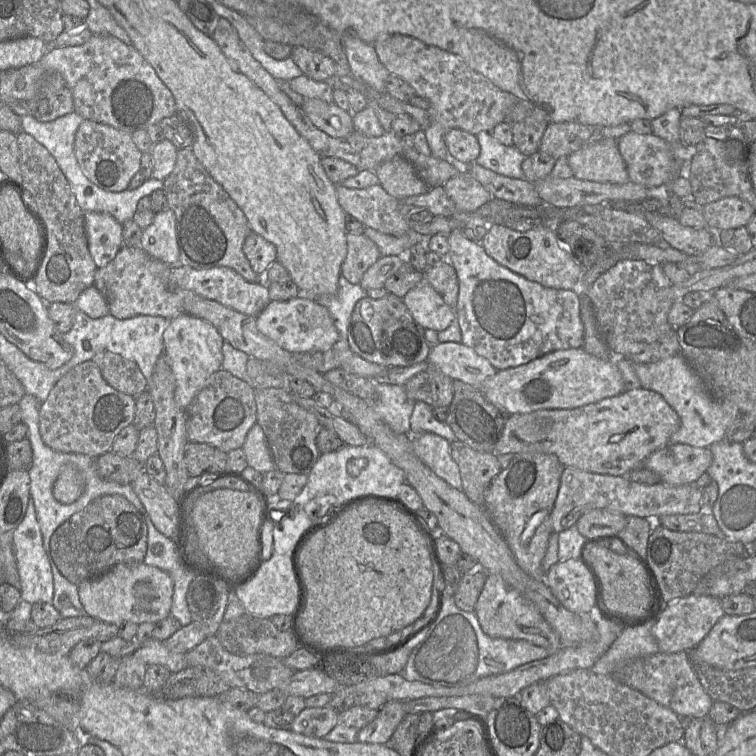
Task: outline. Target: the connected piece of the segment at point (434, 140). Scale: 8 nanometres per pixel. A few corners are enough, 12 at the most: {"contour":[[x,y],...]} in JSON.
{"contour":[[391,34],[390,74],[427,99],[431,155],[451,129],[477,135],[519,101],[461,57]]}

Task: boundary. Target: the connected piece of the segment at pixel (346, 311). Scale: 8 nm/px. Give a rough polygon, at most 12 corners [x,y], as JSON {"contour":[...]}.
{"contour":[[340,276],[335,295],[314,300],[327,308],[347,340],[353,309],[367,291]]}

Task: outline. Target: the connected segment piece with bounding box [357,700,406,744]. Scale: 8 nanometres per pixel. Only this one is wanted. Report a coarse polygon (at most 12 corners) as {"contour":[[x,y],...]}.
{"contour":[[388,700],[377,717],[358,730],[357,742],[389,744],[406,715]]}

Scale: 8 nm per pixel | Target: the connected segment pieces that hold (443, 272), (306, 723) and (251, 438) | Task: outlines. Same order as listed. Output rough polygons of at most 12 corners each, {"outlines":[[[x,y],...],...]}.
{"outlines":[[[444,258],[428,268],[424,278],[456,309],[459,281]],[[330,706],[303,709],[291,731],[323,738],[339,723]],[[255,423],[242,449],[248,466],[277,468],[264,431]]]}

